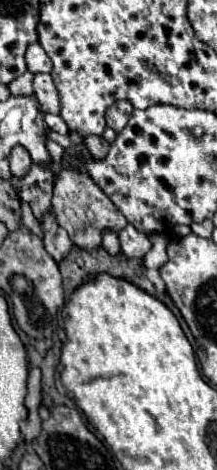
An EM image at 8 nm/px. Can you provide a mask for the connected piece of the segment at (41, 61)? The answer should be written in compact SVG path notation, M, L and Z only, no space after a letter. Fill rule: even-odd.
M34 43L26 49L26 65L28 65L28 71L32 73L50 73L52 71L52 61L40 43Z

